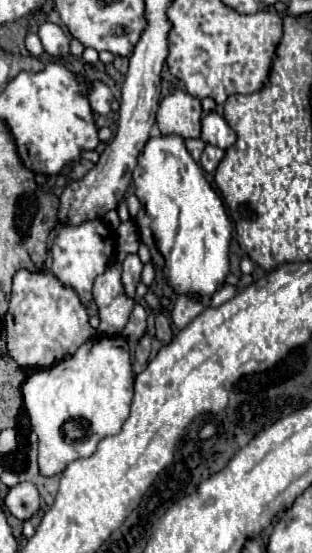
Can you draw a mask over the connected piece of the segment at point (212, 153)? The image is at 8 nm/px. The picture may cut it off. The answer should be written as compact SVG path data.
M208 144L208 146L204 148L204 154L202 154L200 164L202 164L202 168L204 168L206 172L214 172L216 166L220 164L222 156L224 156L224 150L222 150L222 148L218 148L218 146L210 146L210 144Z

